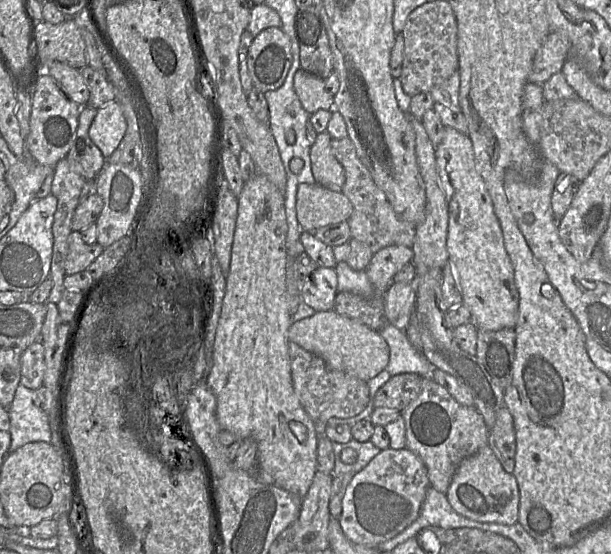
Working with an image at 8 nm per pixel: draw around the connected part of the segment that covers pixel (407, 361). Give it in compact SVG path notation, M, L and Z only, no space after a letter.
M387 323L379 331L389 347L389 362L387 367L368 383L369 397L374 398L377 391L391 376L414 373L424 377L431 377L434 367L422 352L416 349L408 340L405 330L399 330Z

